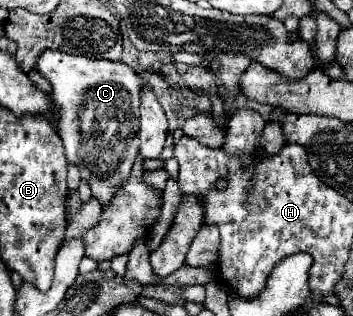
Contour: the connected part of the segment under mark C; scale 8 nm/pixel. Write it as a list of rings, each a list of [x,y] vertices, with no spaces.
[[[44,52],[38,58],[36,70],[52,82],[50,98],[58,104],[56,128],[64,142],[66,158],[82,172],[82,180],[90,182],[92,196],[106,206],[116,188],[130,176],[134,160],[138,156],[136,134],[124,138],[122,134],[96,134],[96,132],[138,132],[138,108],[142,80],[124,62],[94,60],[84,56],[72,56],[66,52]]]

